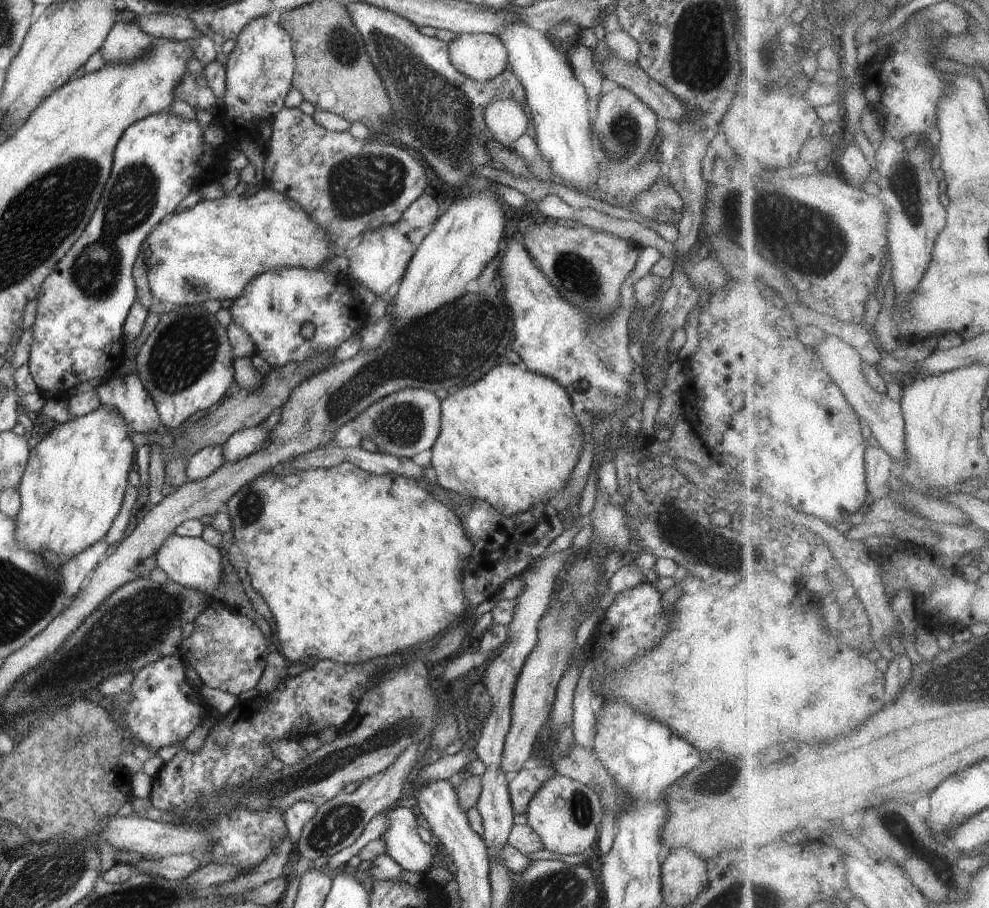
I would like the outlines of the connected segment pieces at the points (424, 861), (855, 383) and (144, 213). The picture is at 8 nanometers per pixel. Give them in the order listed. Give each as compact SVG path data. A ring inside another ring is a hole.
M403 806L390 808L385 814L386 818L390 818L390 828L382 834L381 840L386 844L387 856L402 869L418 874L421 879L427 879L426 875L436 864L436 852L435 848L425 844L418 835L418 826L422 822L419 814Z
M828 334L828 338L822 344L816 344L816 350L820 354L820 360L823 360L824 368L831 373L832 380L836 380L836 384L844 390L846 397L851 401L852 406L856 408L856 412L860 414L861 418L866 418L870 422L879 444L892 454L894 460L898 460L898 462L910 460L907 421L902 401L894 400L892 396L888 396L888 392L880 394L878 390L873 388L864 371L866 361L862 354L852 344L832 334Z
M163 111L137 121L124 130L116 144L112 170L102 190L102 197L76 243L56 264L52 274L40 286L38 308L32 330L28 368L40 394L46 399L60 398L70 389L88 380L110 377L126 356L123 326L128 310L137 300L133 267L142 244L152 228L174 214L180 202L206 183L220 182L228 165L214 160L212 145L204 138L205 130L197 120L186 120Z

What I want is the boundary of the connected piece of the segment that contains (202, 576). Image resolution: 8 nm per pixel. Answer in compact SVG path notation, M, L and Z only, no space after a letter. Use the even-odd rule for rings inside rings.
M173 533L164 540L156 552L157 568L163 570L173 582L184 588L196 588L212 599L214 591L222 582L222 556L219 548L210 546L201 537L182 537Z

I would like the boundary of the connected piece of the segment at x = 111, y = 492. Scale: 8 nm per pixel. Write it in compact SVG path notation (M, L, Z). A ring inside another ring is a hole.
M101 405L82 417L72 417L64 424L55 424L49 435L31 449L18 487L21 508L14 520L18 528L16 540L20 546L36 554L41 554L42 548L46 548L68 559L107 536L120 513L130 471L136 468L137 449L129 436L131 432L126 418L114 406L107 405Z

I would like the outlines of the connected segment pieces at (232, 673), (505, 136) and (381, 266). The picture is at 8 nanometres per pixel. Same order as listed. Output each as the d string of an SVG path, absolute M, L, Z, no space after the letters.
M215 602L208 604L193 623L192 634L179 642L178 657L194 668L203 686L234 696L256 688L266 669L268 656L267 641L258 624L252 618Z
M512 98L490 104L484 110L484 122L490 134L508 150L513 150L512 144L525 134L529 119L526 106Z
M384 224L368 228L356 239L348 252L348 277L364 284L376 297L386 298L386 292L392 284L404 277L406 268L418 246L410 242L406 234L401 233L394 224Z

